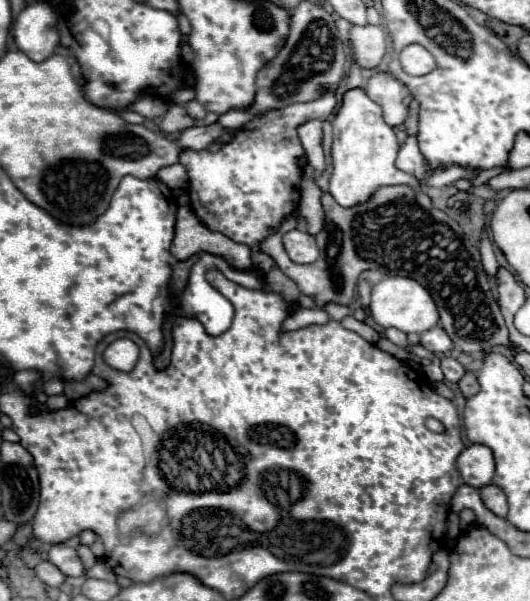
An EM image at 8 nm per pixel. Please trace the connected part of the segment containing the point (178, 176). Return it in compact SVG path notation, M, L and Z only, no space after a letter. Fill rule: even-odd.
M180 164L160 168L156 174L168 188L186 188L186 170Z

